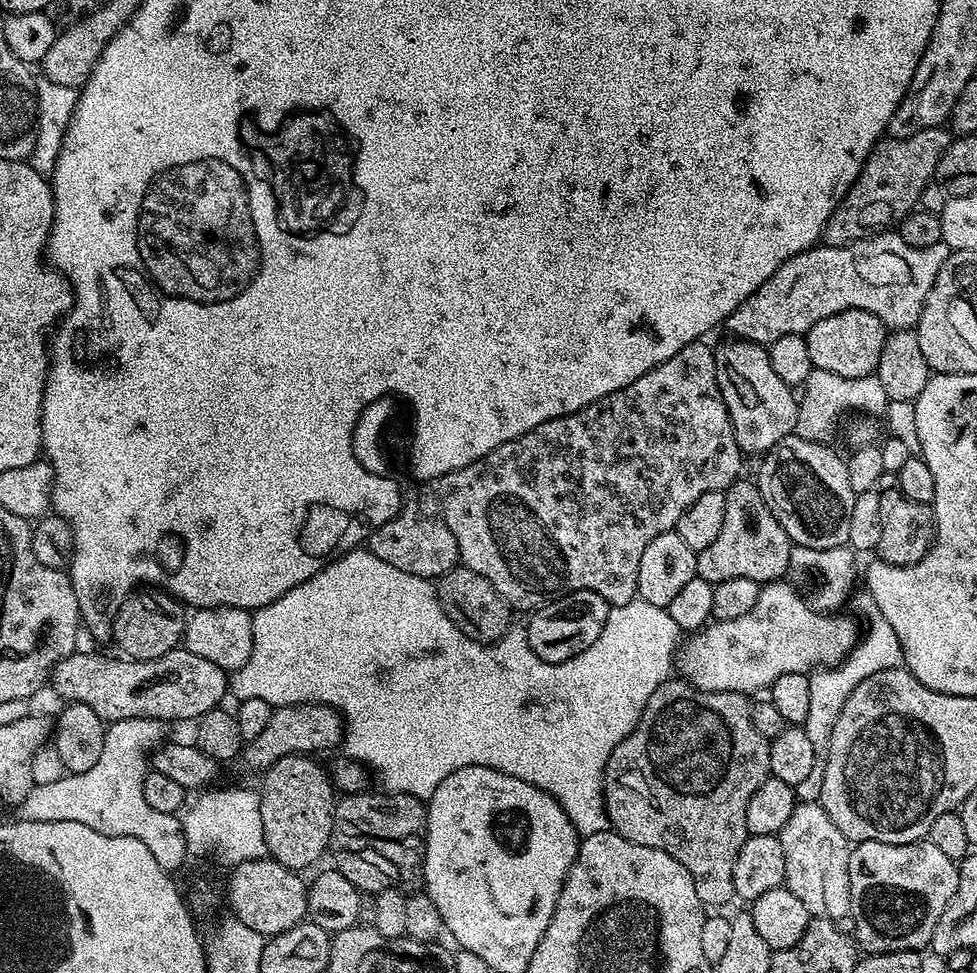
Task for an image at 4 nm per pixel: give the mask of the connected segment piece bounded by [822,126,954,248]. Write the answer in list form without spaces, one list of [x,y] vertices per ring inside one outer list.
[[[944,126],[918,130],[918,134],[910,138],[881,138],[872,147],[858,178],[840,199],[834,214],[830,214],[824,227],[823,243],[827,247],[837,248],[895,229],[919,205],[922,190],[933,183],[938,158],[946,154],[946,146],[950,146],[953,139],[953,133]]]

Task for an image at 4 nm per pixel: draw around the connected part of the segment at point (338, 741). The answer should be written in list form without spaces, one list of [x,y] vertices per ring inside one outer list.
[[[295,704],[285,708],[277,708],[270,714],[270,722],[254,738],[245,743],[242,761],[248,768],[263,770],[268,768],[278,758],[297,754],[320,754],[327,748],[341,747],[344,738],[344,721],[340,713],[325,704]]]

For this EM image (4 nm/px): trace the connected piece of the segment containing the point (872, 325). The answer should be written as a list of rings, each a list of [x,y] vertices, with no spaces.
[[[846,310],[830,318],[822,318],[822,322],[806,334],[810,362],[813,368],[830,370],[830,374],[842,374],[842,378],[871,376],[878,366],[878,358],[882,358],[885,335],[884,323],[866,310]]]

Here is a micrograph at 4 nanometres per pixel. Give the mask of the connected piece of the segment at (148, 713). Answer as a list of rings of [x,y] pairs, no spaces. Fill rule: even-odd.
[[[183,646],[174,647],[162,654],[162,658],[153,660],[119,659],[77,650],[56,664],[50,688],[61,696],[61,701],[90,706],[105,722],[126,718],[195,722],[210,710],[221,707],[225,703],[224,695],[227,697],[230,692],[229,673]]]

